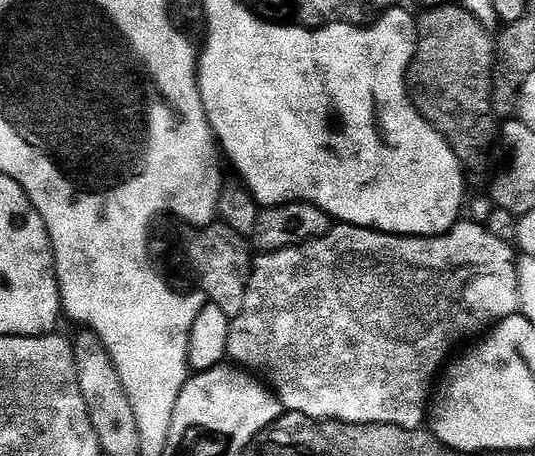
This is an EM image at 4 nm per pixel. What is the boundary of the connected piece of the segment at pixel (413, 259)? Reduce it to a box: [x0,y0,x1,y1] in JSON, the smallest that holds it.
[227,220,519,430]

